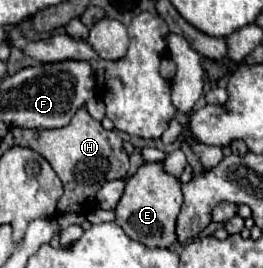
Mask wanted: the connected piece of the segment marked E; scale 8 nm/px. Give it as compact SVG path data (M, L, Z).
M143 163L125 185L125 193L115 207L115 223L127 233L127 237L139 241L145 247L171 249L177 243L175 221L183 203L179 179L163 173L163 163Z

